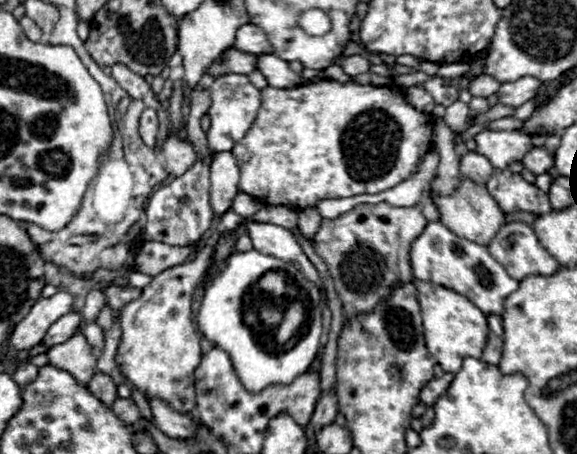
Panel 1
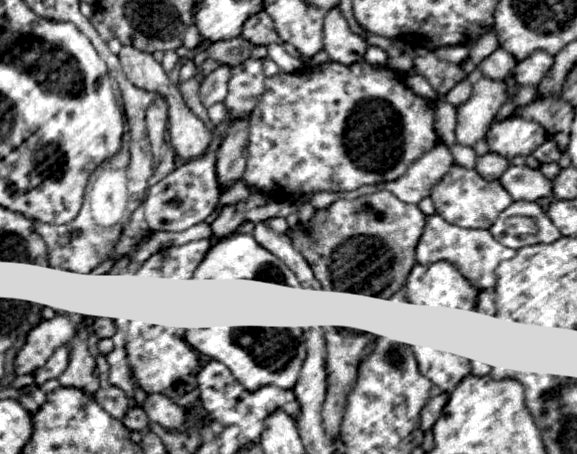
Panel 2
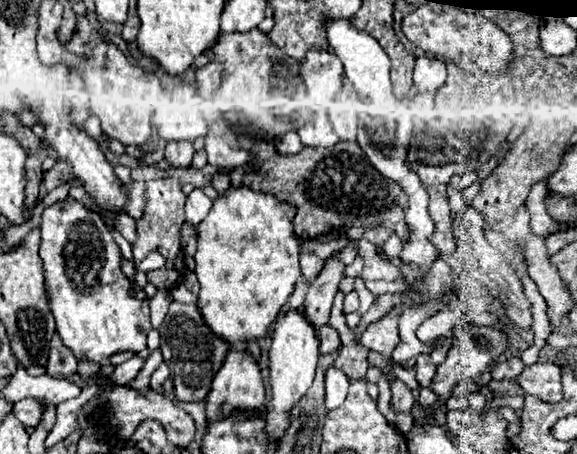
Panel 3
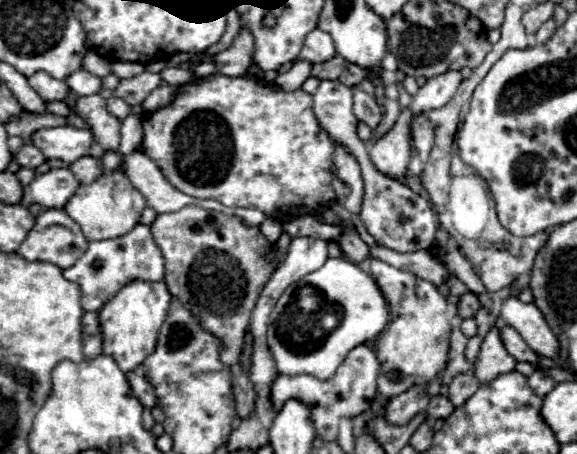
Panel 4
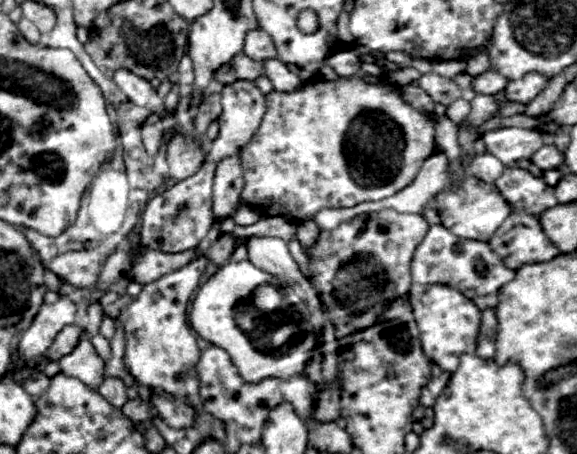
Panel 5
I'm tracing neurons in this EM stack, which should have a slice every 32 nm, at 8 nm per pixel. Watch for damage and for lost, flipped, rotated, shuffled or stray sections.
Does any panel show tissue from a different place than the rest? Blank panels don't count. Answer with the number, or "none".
3

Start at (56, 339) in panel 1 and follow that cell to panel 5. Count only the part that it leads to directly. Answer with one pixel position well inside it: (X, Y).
(65, 343)

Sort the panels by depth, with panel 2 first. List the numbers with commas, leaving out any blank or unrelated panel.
2, 4, 5, 1

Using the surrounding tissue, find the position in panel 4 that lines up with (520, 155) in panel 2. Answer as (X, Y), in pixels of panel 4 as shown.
(56, 158)

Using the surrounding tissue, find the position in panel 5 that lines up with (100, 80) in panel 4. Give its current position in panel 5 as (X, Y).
(476, 80)

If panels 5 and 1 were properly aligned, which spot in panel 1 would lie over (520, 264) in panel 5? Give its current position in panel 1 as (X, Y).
(522, 275)

